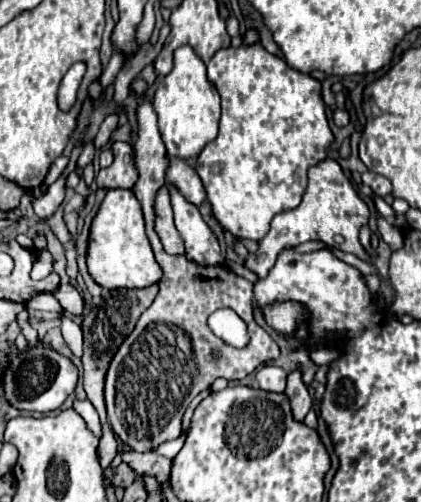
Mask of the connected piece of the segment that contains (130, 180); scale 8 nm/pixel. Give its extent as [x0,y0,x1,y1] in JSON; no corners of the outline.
[96,143,138,189]

